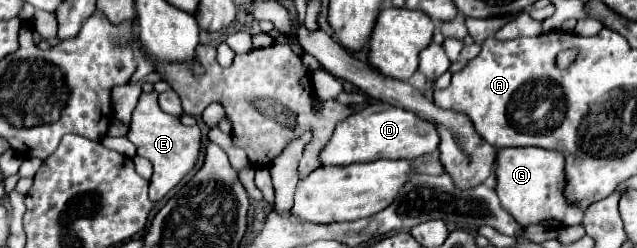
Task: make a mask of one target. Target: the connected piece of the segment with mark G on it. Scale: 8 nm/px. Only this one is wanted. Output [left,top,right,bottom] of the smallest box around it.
[496,147,582,227]

